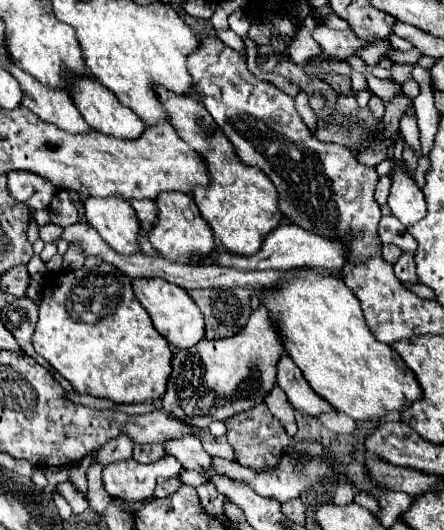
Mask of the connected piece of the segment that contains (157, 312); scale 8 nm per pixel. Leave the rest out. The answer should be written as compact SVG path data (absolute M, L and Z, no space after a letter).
M134 279L132 289L134 289L136 299L148 311L156 331L168 343L172 343L178 349L186 349L186 347L194 347L200 339L204 339L204 317L200 309L196 307L196 303L190 299L190 295L182 287L172 285L164 279Z

